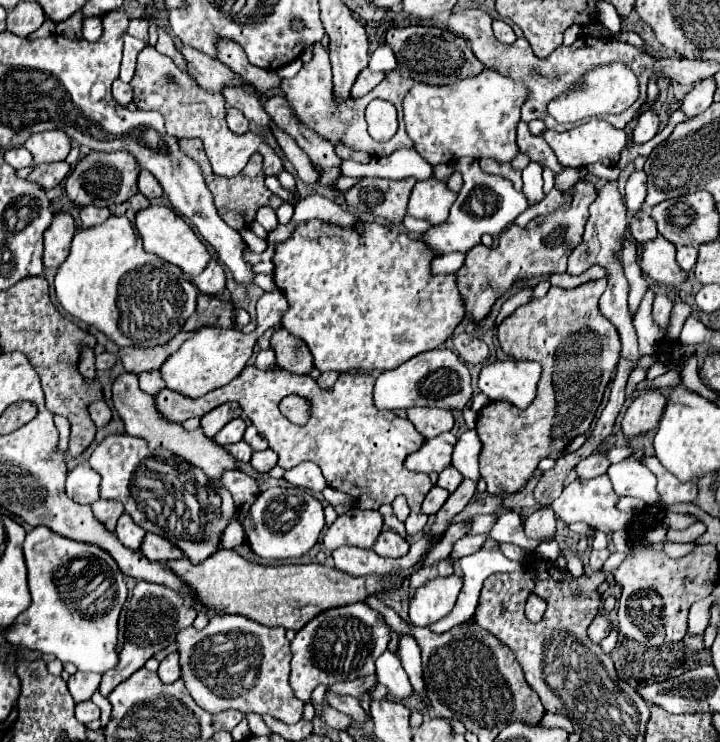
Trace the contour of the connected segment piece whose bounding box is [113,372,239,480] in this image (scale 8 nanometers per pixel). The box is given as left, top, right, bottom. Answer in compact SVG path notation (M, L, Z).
M121 374L115 382L113 382L113 406L115 410L119 412L123 424L125 424L125 432L129 436L139 436L143 440L147 440L149 444L149 450L155 450L155 448L167 448L169 452L185 458L187 462L199 466L207 476L211 478L221 478L223 472L227 470L239 470L237 466L237 460L233 460L233 456L229 456L229 452L215 444L215 440L203 436L201 428L197 430L185 430L181 424L173 424L173 422L167 422L159 412L157 412L157 406L153 404L153 396L141 392L139 384L137 384L137 376L135 374Z

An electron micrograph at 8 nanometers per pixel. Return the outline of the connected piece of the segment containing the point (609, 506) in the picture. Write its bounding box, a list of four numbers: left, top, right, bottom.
[551,474,631,534]

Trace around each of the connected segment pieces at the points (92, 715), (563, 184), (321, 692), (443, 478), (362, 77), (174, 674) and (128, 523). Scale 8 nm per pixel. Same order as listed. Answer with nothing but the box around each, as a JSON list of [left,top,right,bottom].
[[75,700,99,724],[554,168,587,192],[311,685,327,717],[437,466,463,492],[351,68,385,98],[157,652,181,684],[115,514,145,550]]

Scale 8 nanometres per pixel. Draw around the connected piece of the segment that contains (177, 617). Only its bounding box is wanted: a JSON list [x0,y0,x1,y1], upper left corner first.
[99,582,197,696]

